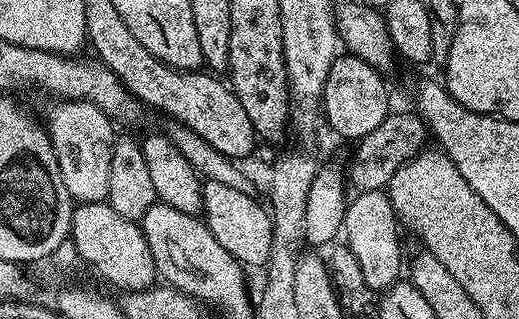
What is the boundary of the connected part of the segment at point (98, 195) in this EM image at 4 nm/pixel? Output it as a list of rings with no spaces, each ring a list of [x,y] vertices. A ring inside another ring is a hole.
[[[64,99],[54,101],[46,111],[44,126],[50,140],[57,146],[54,148],[56,161],[60,165],[60,177],[64,177],[64,189],[68,189],[71,200],[79,203],[104,203],[108,197],[108,184],[112,181],[112,149],[116,138],[115,124],[110,116],[99,107],[87,103],[85,99]]]

